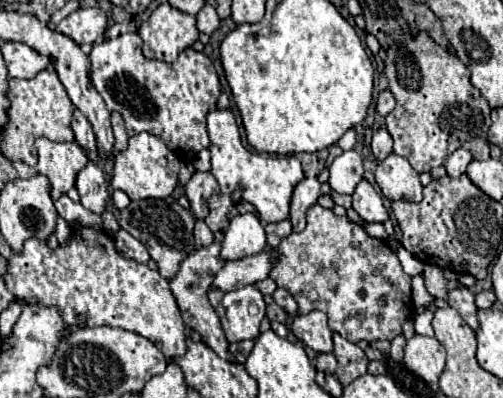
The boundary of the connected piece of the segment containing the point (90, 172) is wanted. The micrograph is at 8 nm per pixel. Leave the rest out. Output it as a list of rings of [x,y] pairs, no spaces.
[[[88,163],[80,173],[76,181],[76,189],[80,193],[80,203],[84,209],[92,213],[104,213],[108,205],[108,183],[102,175],[102,169],[96,163]]]

